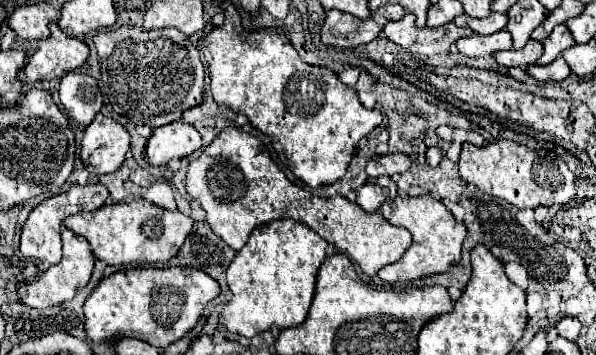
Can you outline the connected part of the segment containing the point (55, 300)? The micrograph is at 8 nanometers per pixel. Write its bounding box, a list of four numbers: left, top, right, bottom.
[19,226,95,309]

